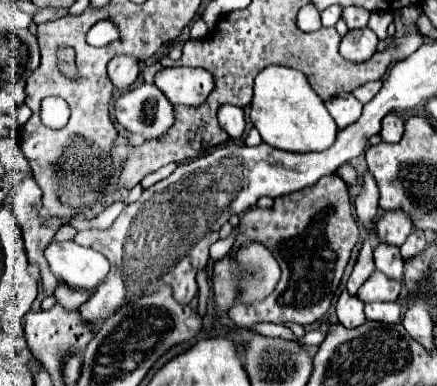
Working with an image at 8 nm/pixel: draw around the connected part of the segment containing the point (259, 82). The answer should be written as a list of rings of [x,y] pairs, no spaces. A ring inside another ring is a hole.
[[[270,65],[264,67],[254,85],[254,99],[250,103],[250,119],[260,131],[262,141],[282,151],[324,151],[334,143],[338,127],[324,107],[324,101],[314,93],[308,79],[290,67]]]

